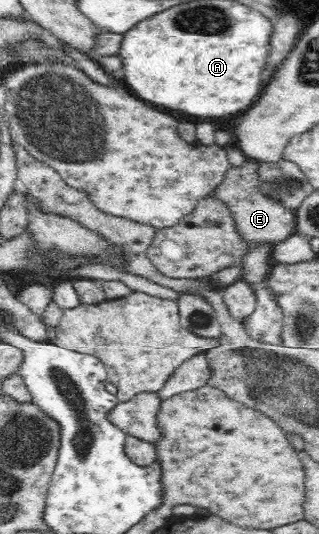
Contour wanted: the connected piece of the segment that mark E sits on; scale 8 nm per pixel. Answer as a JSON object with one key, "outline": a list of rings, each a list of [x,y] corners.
{"outline":[[[247,157],[242,166],[230,166],[213,194],[219,201],[228,205],[237,233],[248,247],[263,243],[274,247],[277,243],[283,243],[287,237],[296,234],[297,214],[293,208],[283,206],[279,200],[263,191],[263,180],[259,178],[257,169],[259,162]]]}

